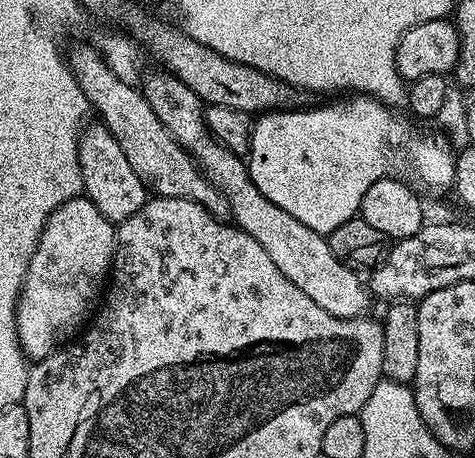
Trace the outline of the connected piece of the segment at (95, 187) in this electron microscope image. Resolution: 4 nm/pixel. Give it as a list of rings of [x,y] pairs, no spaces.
[[[100,123],[86,124],[80,130],[77,139],[77,150],[79,151],[79,167],[83,175],[83,193],[89,198],[95,207],[108,221],[120,223],[131,219],[135,211],[139,211],[146,203],[147,190],[135,175],[135,170],[131,168],[131,163],[127,163],[127,155],[115,143],[115,135],[105,125]]]

